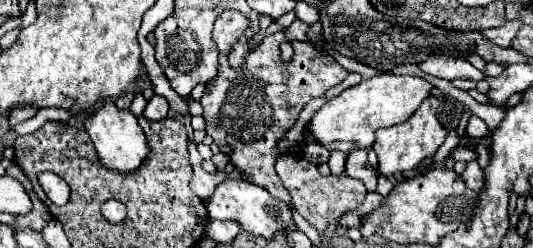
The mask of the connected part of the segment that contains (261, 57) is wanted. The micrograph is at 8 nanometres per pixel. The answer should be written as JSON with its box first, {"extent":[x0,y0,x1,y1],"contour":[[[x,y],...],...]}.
{"extent":[200,32,348,204],"contour":[[[284,32],[268,34],[246,58],[242,70],[232,70],[228,58],[220,58],[218,78],[206,84],[200,104],[204,108],[202,116],[206,120],[206,132],[220,152],[226,154],[228,162],[244,174],[244,180],[266,188],[274,198],[290,204],[290,192],[274,170],[274,162],[282,156],[278,142],[294,126],[302,108],[312,98],[324,96],[330,86],[340,84],[348,72],[332,58],[318,58],[312,46],[300,40],[292,42],[294,56],[290,62],[284,62],[280,56],[282,42],[286,42]]]}

